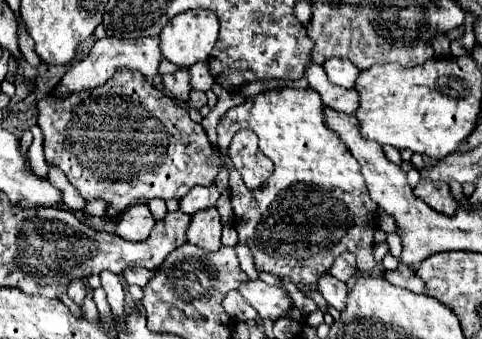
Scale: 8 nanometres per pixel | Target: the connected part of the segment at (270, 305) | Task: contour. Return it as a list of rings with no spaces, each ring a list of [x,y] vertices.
[[[248,280],[238,290],[258,310],[260,318],[270,318],[270,320],[286,318],[294,308],[292,298],[284,288],[268,286],[262,280]]]

